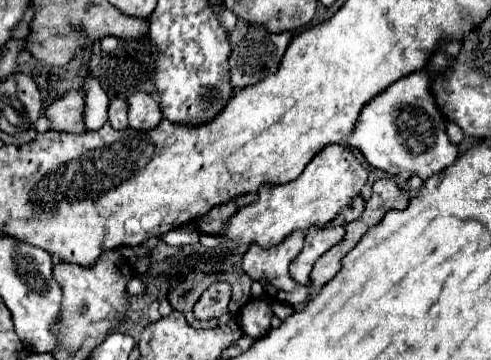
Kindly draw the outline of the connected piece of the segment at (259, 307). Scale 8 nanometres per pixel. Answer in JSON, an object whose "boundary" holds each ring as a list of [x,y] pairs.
{"boundary":[[[251,300],[239,312],[239,326],[245,336],[259,340],[269,332],[271,318],[273,318],[271,306],[265,300]]]}

